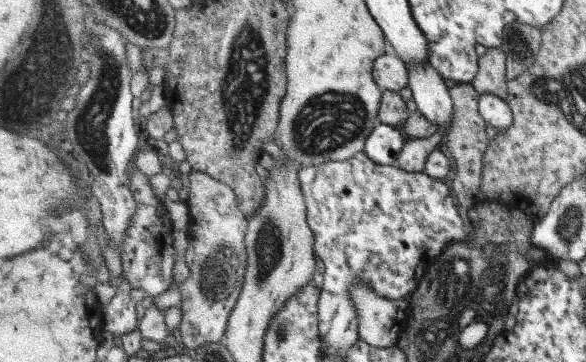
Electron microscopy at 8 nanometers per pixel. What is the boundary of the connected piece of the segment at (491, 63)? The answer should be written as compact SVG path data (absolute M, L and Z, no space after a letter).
M500 47L487 48L479 57L478 74L470 84L482 95L490 93L505 99L511 84L507 78L506 51Z

